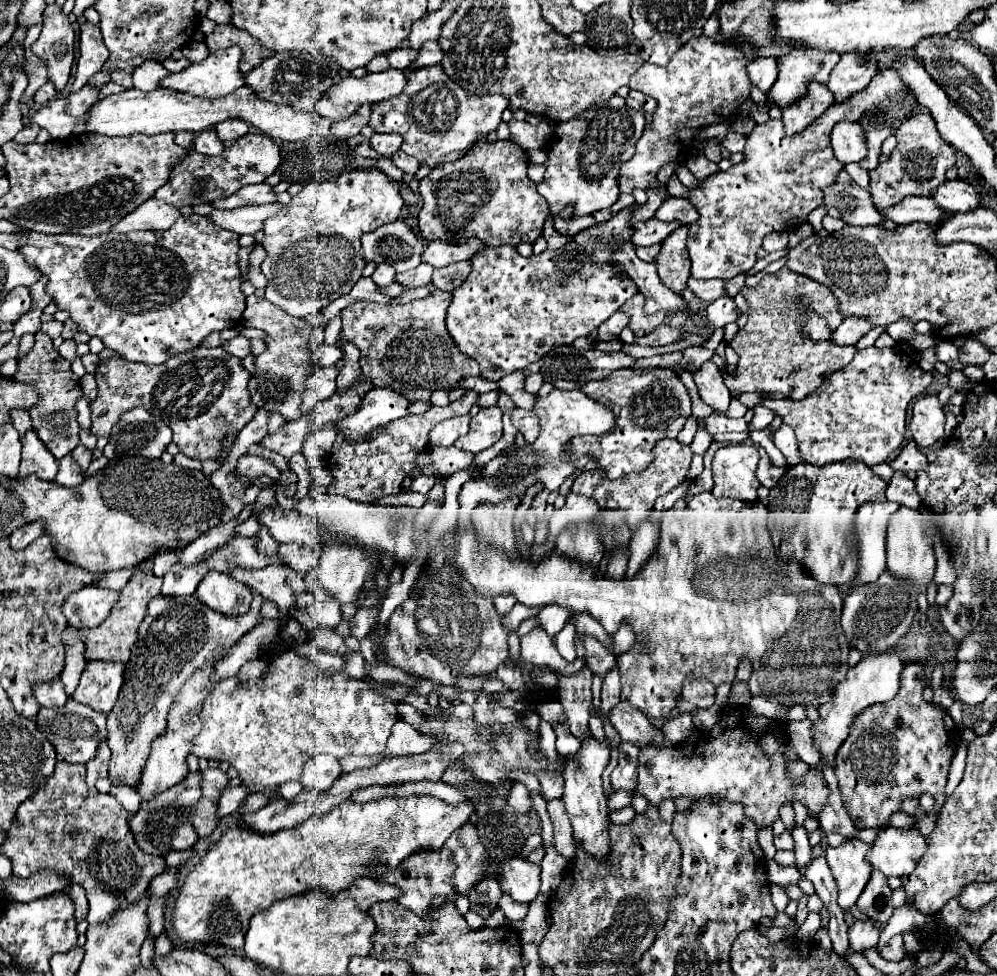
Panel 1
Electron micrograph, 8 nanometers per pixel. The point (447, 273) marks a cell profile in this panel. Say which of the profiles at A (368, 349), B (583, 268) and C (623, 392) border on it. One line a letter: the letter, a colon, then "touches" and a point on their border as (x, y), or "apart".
A: touches (443, 289)
B: touches (465, 278)
C: apart

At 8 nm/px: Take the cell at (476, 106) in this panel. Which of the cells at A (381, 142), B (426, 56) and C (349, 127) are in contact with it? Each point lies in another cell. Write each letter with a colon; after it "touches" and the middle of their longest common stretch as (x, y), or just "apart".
A: touches (393, 133)
B: touches (424, 66)
C: touches (369, 114)

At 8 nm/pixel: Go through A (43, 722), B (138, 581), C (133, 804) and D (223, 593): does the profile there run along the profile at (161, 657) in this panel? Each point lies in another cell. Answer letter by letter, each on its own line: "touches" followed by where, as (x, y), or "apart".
A: touches (106, 728)
B: touches (138, 625)
C: touches (124, 786)
D: touches (219, 612)

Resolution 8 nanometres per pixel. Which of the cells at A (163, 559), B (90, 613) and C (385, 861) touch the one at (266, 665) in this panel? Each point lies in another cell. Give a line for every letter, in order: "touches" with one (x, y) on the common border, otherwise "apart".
A: apart
B: apart
C: apart

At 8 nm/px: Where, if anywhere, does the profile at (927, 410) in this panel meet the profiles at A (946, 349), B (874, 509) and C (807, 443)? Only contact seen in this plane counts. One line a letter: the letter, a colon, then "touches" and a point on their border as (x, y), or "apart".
A: apart
B: apart
C: touches (907, 429)

